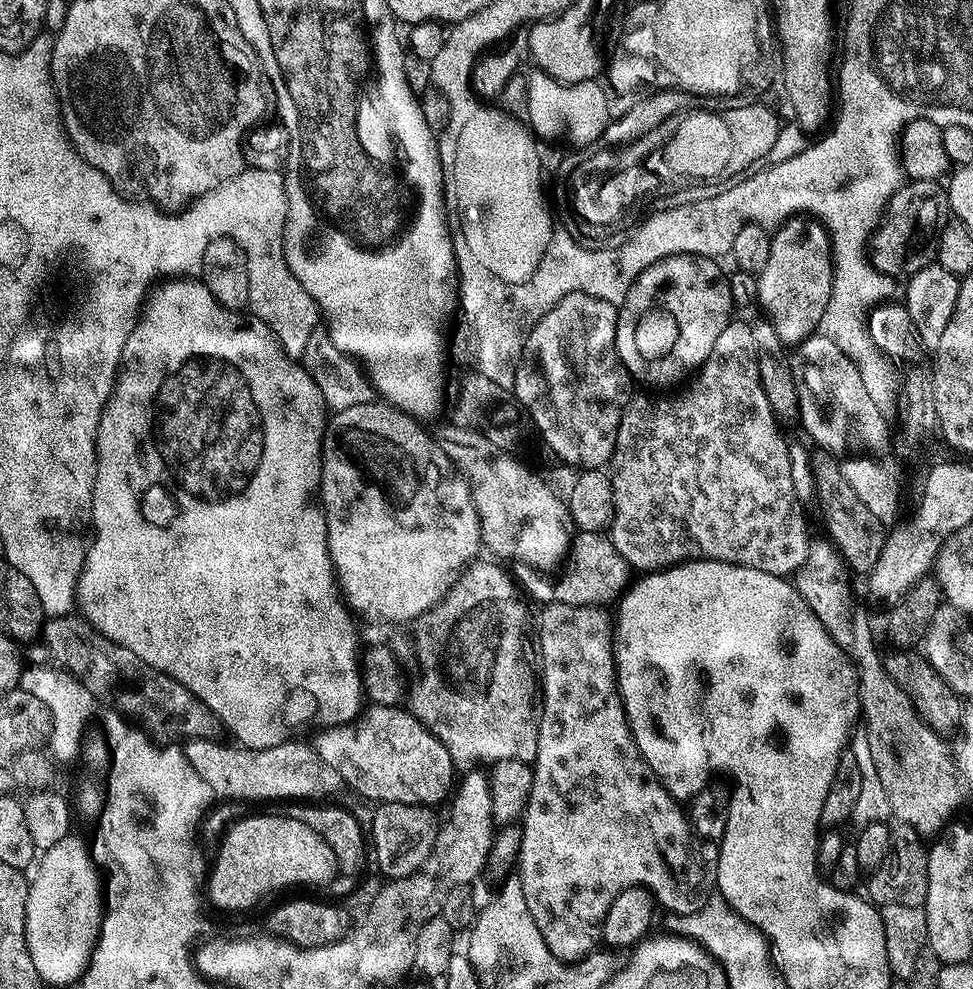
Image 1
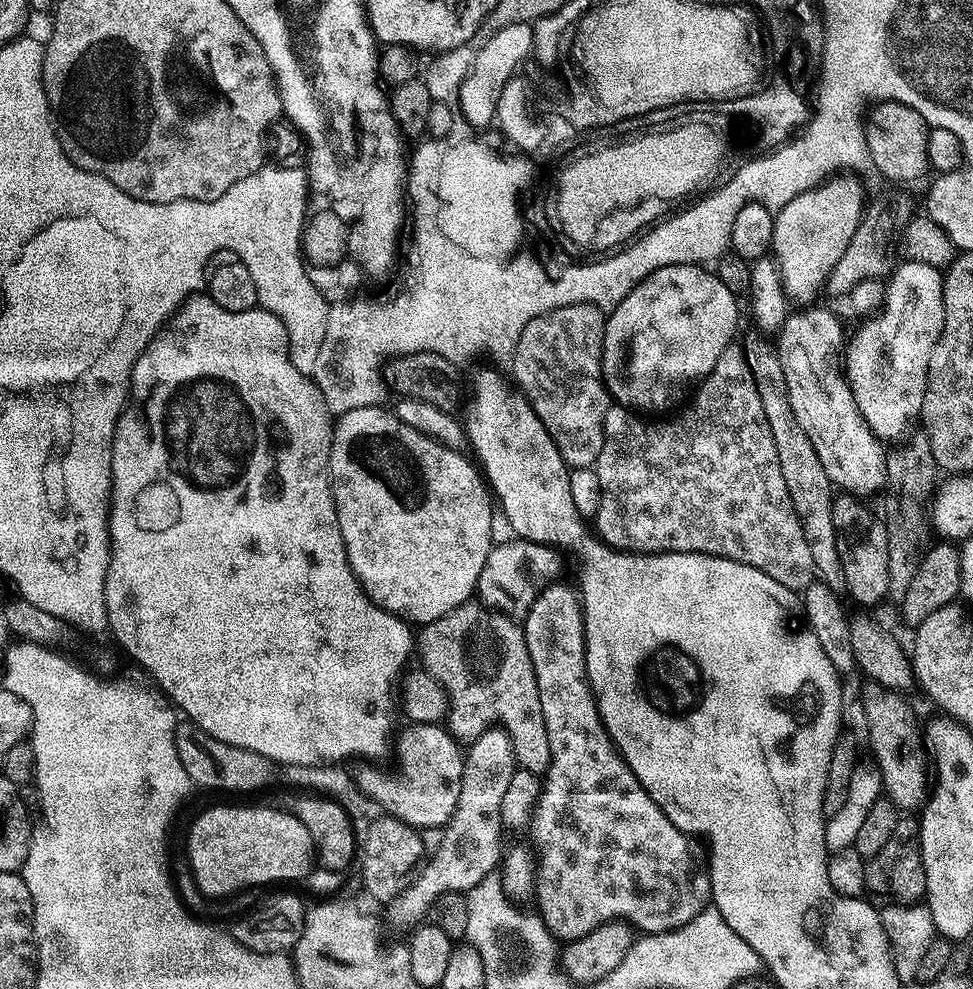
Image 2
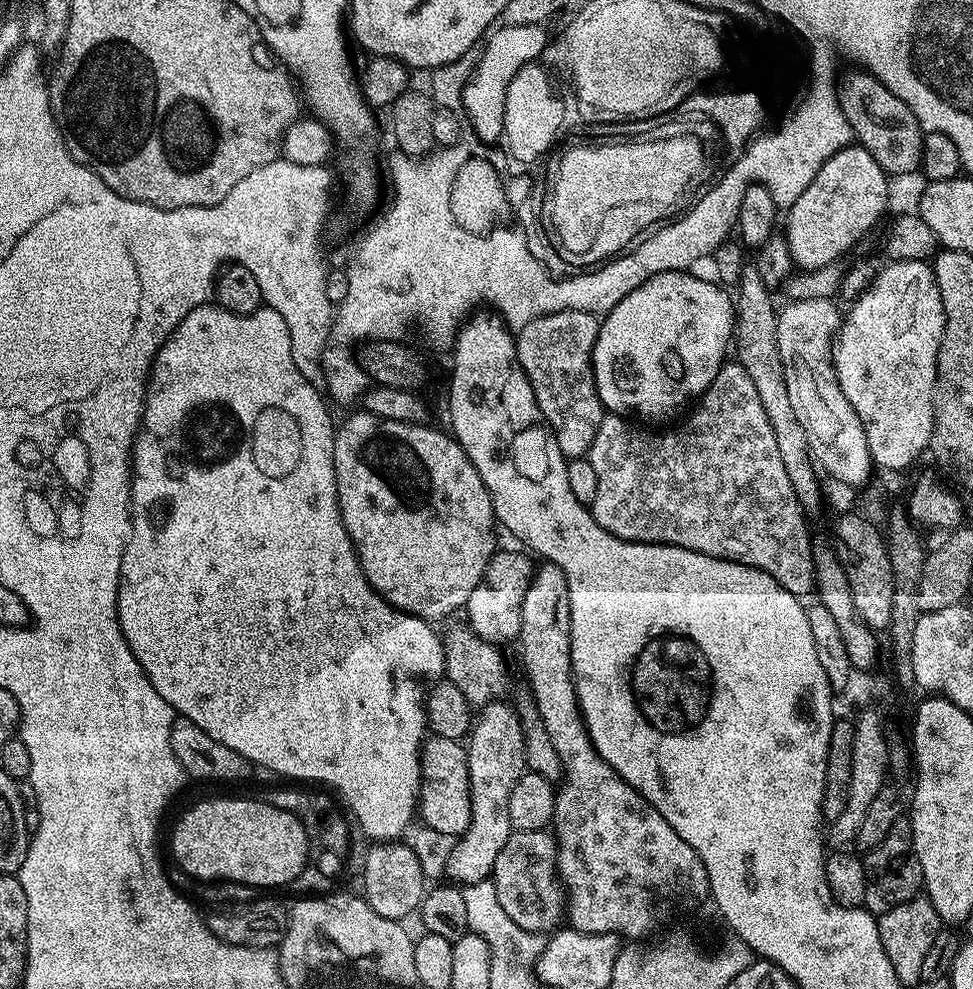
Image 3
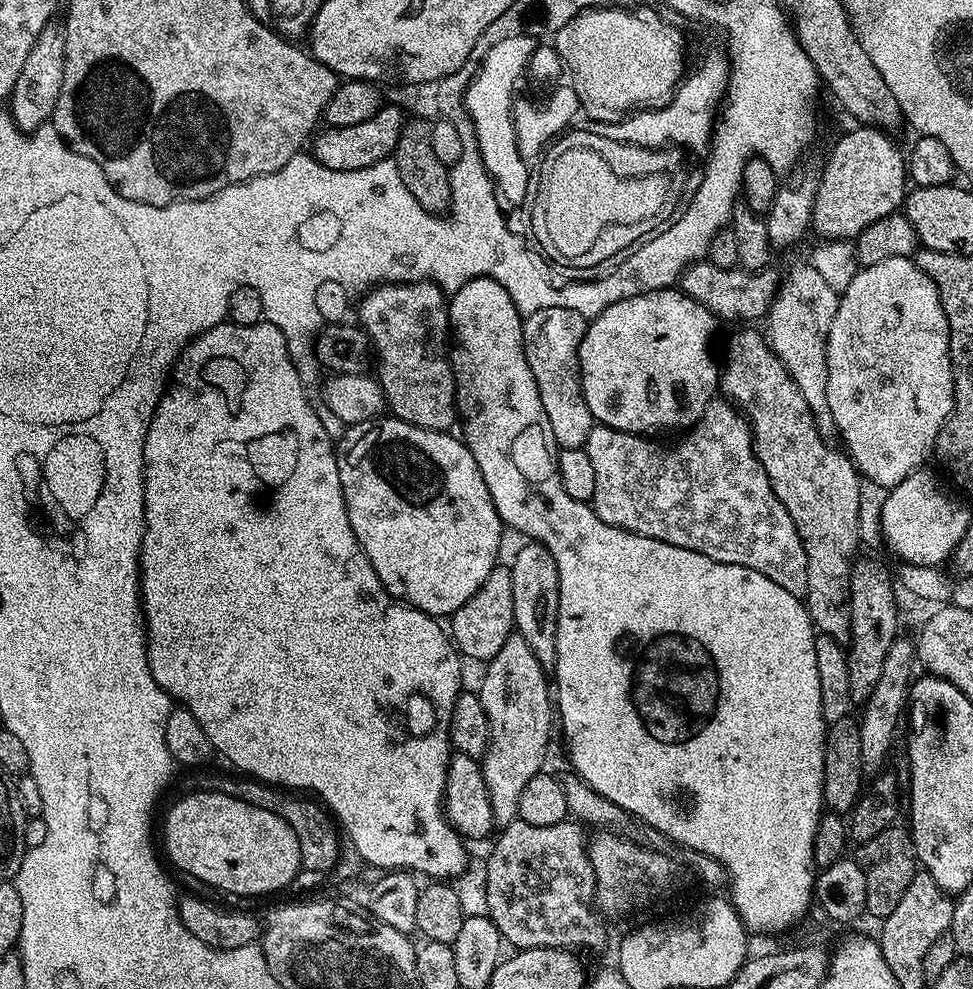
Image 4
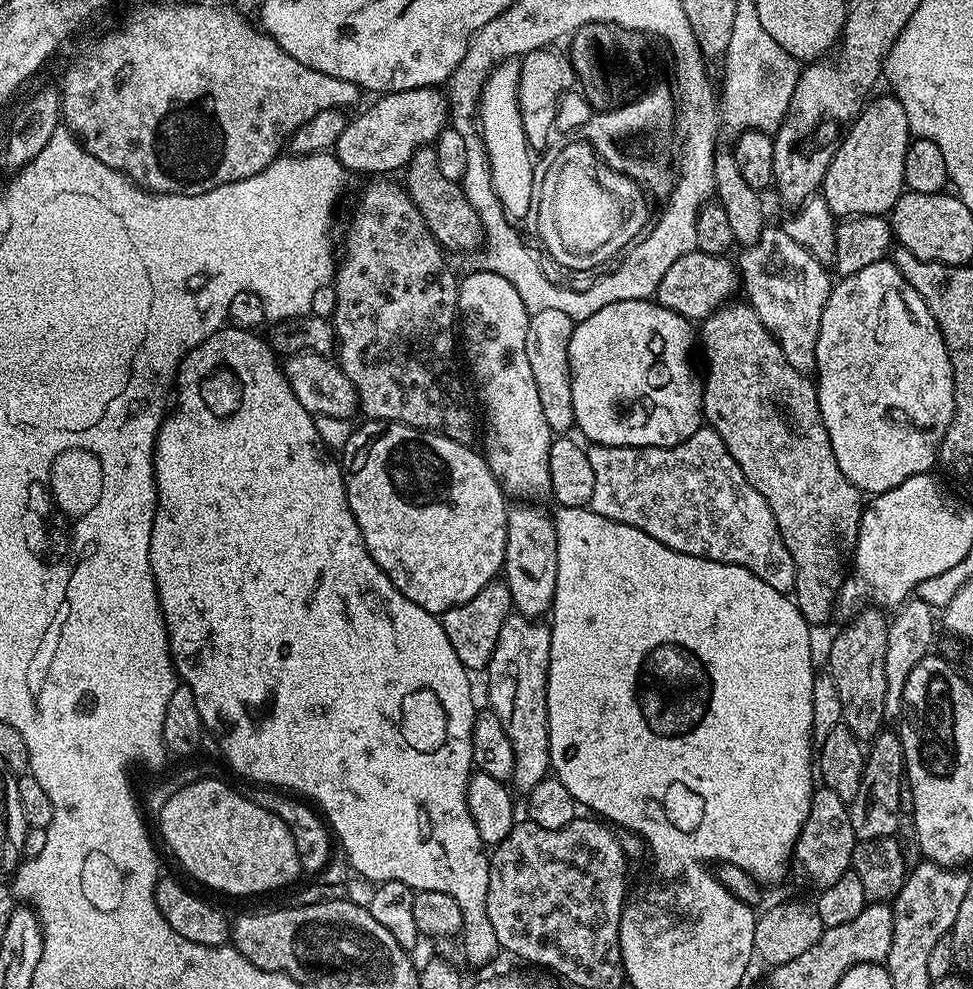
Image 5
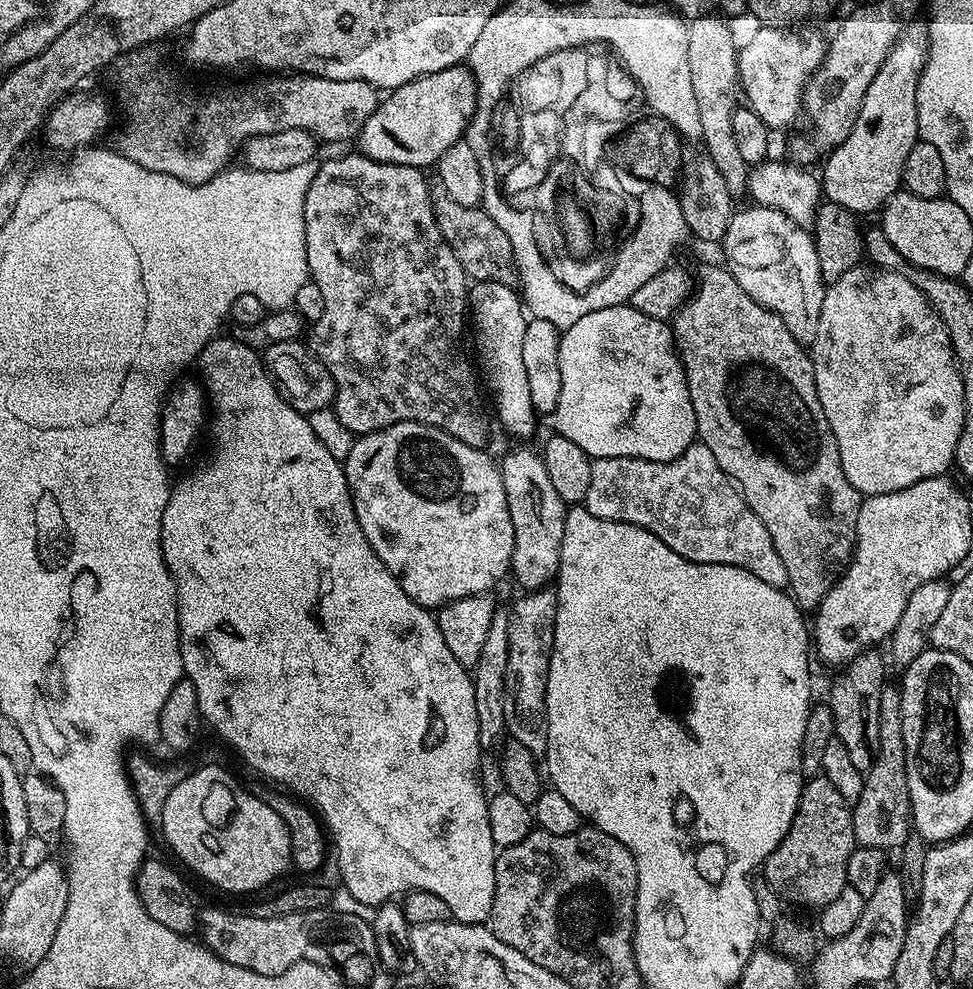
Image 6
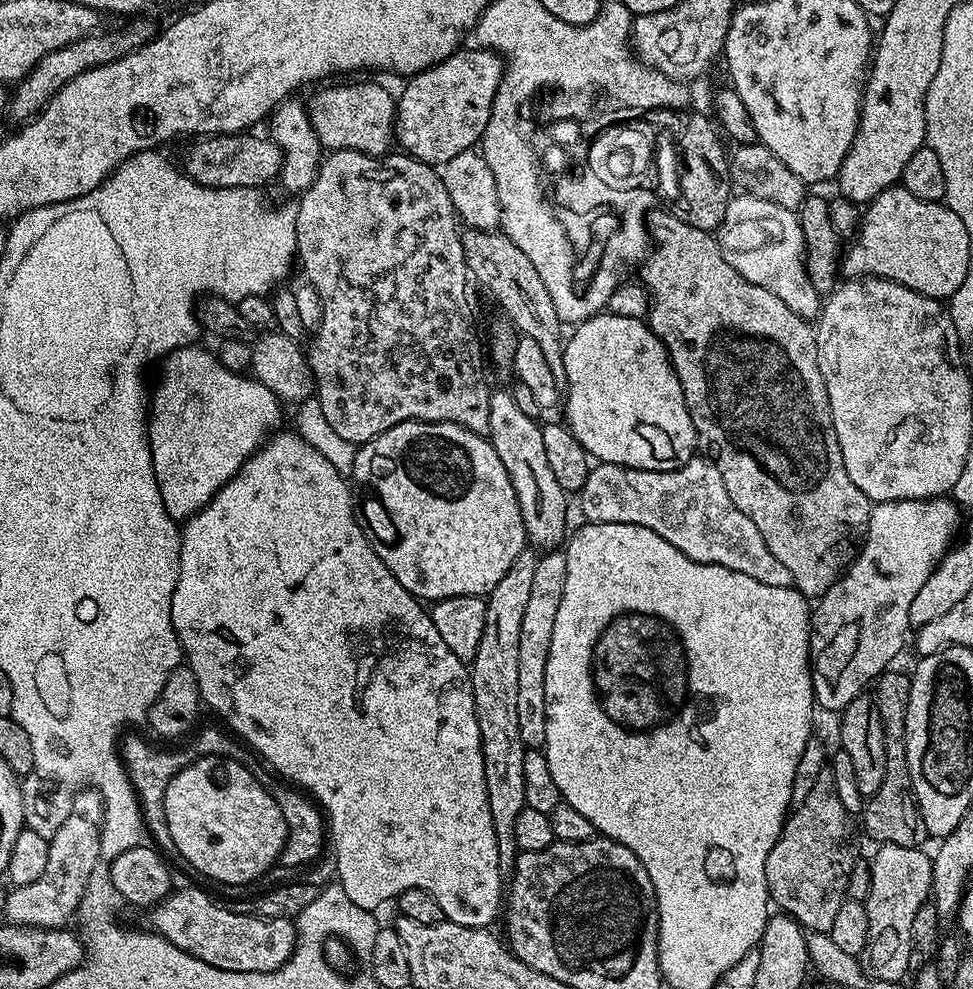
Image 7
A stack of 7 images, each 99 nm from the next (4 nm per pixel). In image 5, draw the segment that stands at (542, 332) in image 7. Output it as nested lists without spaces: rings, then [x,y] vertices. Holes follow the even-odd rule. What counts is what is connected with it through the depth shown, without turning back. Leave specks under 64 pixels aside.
[[[435,147],[418,149],[410,158],[408,167],[403,169],[402,180],[414,206],[418,206],[418,214],[422,214],[430,234],[441,248],[450,252],[472,252],[484,244],[484,227],[474,206],[470,206],[463,187],[442,174]]]

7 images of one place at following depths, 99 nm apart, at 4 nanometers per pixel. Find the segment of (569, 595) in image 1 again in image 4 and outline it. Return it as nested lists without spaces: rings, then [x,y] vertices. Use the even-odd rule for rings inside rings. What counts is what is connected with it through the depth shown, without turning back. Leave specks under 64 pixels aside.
[[[498,566],[482,582],[482,586],[450,617],[450,639],[461,657],[487,662],[493,660],[502,646],[513,635],[512,574],[507,567]]]

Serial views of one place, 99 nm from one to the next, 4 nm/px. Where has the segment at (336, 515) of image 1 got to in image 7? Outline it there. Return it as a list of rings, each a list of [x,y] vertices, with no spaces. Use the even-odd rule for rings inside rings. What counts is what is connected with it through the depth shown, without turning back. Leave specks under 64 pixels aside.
[[[407,420],[357,447],[350,480],[358,493],[358,516],[362,521],[363,530],[368,535],[381,565],[388,568],[390,574],[394,574],[394,578],[402,582],[404,589],[421,602],[435,602],[455,596],[487,597],[488,593],[494,590],[494,586],[498,586],[502,574],[510,570],[510,562],[514,562],[514,558],[518,558],[518,554],[525,551],[526,537],[522,510],[518,506],[510,474],[506,466],[502,466],[502,458],[498,458],[498,450],[494,450],[488,436],[479,436],[457,424],[429,424],[423,420]]]

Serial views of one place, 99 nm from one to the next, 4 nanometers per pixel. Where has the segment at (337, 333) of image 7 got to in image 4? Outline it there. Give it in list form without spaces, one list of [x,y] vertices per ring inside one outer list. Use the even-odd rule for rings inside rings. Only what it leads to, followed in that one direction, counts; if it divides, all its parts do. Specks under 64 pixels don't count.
[[[431,282],[389,284],[376,286],[360,304],[358,324],[363,328],[374,353],[374,376],[380,381],[391,415],[419,428],[447,433],[452,423],[457,423],[456,375],[452,372],[449,353],[444,343],[450,340],[448,305],[440,285]]]

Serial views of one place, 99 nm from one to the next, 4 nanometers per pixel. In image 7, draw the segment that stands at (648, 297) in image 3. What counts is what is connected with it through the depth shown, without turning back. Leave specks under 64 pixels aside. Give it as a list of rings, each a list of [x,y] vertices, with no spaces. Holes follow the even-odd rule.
[[[605,310],[599,316],[592,316],[581,324],[575,325],[571,332],[572,337],[569,335],[564,345],[564,365],[566,366],[568,386],[566,399],[562,404],[565,416],[563,416],[563,419],[566,421],[568,429],[574,434],[574,438],[578,438],[578,442],[582,442],[582,446],[587,450],[589,457],[601,464],[617,464],[627,468],[658,470],[659,472],[678,470],[686,462],[693,460],[698,452],[696,431],[694,430],[694,422],[690,422],[690,414],[684,401],[682,386],[678,382],[676,371],[672,369],[672,360],[668,356],[666,346],[652,333],[647,323],[638,317],[619,317],[618,314]]]

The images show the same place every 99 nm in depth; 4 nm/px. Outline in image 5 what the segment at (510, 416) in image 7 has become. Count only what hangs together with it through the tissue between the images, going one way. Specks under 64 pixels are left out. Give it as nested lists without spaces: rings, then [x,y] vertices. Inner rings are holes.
[[[516,502],[508,510],[508,537],[502,569],[503,583],[512,595],[512,607],[519,615],[544,618],[549,615],[556,593],[558,574],[558,542],[556,522],[536,502]]]

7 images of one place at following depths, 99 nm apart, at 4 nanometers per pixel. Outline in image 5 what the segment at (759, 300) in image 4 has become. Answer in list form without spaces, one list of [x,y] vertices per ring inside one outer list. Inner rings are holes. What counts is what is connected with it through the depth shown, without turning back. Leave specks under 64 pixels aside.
[[[700,249],[684,254],[666,270],[656,291],[657,303],[682,314],[693,322],[703,321],[709,314],[723,307],[739,291],[742,281],[739,269],[727,257],[706,254]]]

